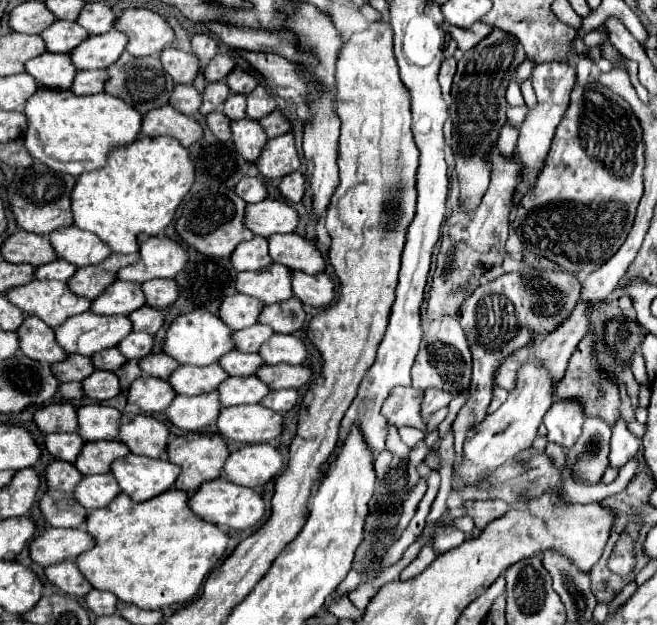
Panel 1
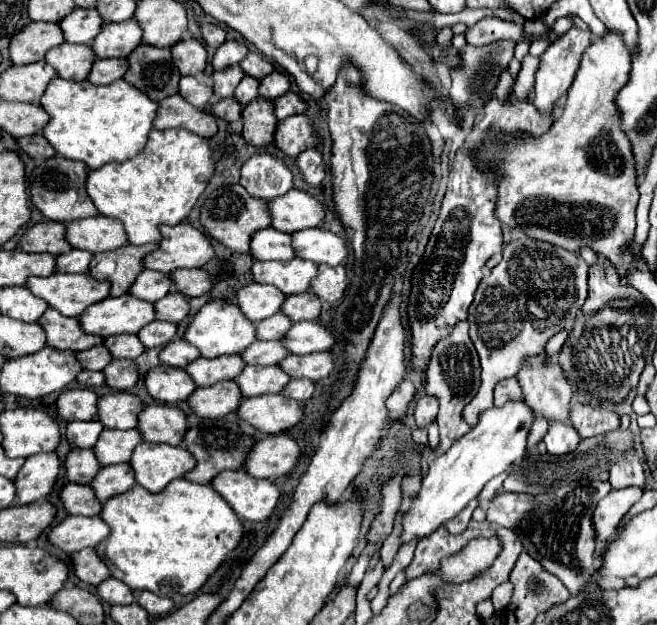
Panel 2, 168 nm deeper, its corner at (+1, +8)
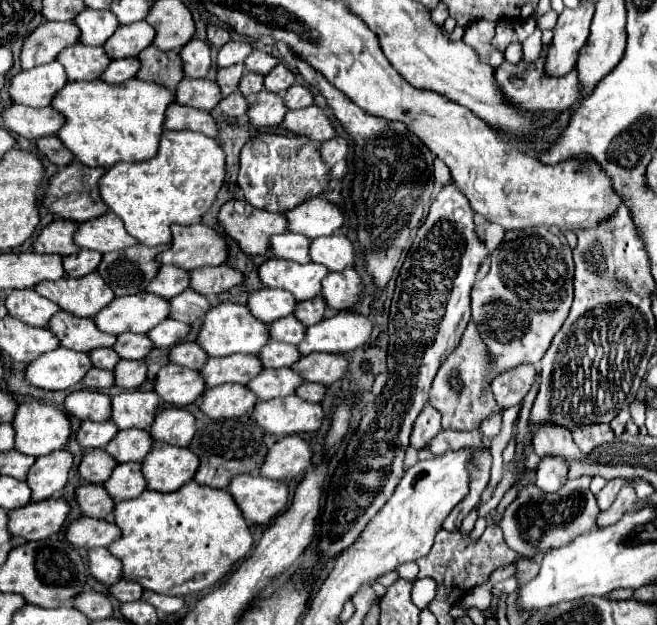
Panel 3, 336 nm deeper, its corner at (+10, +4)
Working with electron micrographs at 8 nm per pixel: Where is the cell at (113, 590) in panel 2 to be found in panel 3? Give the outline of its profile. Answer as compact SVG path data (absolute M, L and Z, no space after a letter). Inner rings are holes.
M120 579L118 583L110 585L110 595L118 601L138 601L140 595L142 595L142 587L138 583L132 583L132 581L124 581Z

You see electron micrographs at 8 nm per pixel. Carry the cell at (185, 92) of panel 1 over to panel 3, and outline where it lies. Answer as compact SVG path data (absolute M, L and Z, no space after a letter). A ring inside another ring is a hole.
M184 77L176 89L176 101L180 105L204 109L204 111L214 109L220 99L222 99L220 87L216 85L216 81L208 81L208 79Z

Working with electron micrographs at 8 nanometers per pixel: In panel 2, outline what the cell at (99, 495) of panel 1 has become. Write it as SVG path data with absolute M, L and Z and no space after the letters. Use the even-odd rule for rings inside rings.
M117 463L117 465L107 465L101 469L101 475L93 479L93 489L97 499L105 503L113 495L121 495L137 485L135 481L135 471L129 463Z

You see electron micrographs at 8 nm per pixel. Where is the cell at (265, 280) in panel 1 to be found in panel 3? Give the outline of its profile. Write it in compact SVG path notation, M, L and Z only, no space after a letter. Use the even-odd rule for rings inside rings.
M268 259L258 267L258 279L264 287L276 287L290 291L296 301L314 299L322 285L320 281L328 269L318 263L292 263L284 259Z

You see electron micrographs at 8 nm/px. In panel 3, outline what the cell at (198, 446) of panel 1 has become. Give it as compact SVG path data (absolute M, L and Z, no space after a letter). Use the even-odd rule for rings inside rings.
M248 417L238 419L224 419L224 421L210 421L202 429L196 431L192 443L188 445L192 453L198 455L200 467L194 475L194 481L206 487L224 489L230 481L230 477L240 473L250 473L258 469L266 457L266 443L264 443L264 431Z

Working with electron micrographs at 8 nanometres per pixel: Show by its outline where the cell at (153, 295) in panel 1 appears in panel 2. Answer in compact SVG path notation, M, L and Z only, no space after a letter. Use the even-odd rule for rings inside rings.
M177 269L171 275L175 287L187 297L201 297L213 289L213 279L205 269Z

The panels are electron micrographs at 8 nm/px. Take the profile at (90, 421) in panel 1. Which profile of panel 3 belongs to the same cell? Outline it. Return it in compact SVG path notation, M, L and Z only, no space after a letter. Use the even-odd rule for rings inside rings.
M122 391L112 397L112 415L110 419L120 429L148 429L154 421L154 415L160 407L160 397L150 391Z

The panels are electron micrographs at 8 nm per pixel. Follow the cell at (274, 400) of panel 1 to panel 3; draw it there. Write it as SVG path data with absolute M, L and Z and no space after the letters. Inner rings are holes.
M302 383L298 389L296 389L296 395L304 401L312 401L312 403L320 403L322 397L324 397L324 391L326 387L320 385L320 383Z

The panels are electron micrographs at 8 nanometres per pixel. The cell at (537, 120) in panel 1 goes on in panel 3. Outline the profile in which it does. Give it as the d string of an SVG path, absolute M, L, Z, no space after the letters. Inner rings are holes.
M580 3L578 9L564 9L554 27L554 39L550 43L544 71L548 77L562 77L576 65L580 47L588 39L588 27L594 15L592 3Z

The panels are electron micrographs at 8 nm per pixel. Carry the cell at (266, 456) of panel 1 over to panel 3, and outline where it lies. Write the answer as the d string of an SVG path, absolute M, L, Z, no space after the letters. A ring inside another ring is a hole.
M288 435L268 449L268 455L264 457L264 463L258 473L268 479L284 481L306 471L310 463L312 451L308 443L302 441L298 435Z

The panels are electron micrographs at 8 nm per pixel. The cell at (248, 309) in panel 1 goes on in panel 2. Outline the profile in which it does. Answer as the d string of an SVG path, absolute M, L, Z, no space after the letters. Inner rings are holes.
M253 283L237 293L237 305L241 307L241 311L245 311L249 319L263 321L281 309L285 297L287 295L273 285Z

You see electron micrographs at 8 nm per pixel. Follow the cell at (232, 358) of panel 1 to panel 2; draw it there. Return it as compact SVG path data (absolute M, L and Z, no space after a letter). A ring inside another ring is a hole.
M257 341L249 351L243 351L241 357L245 357L245 363L257 366L270 366L279 363L289 355L289 349L283 347L281 341Z

